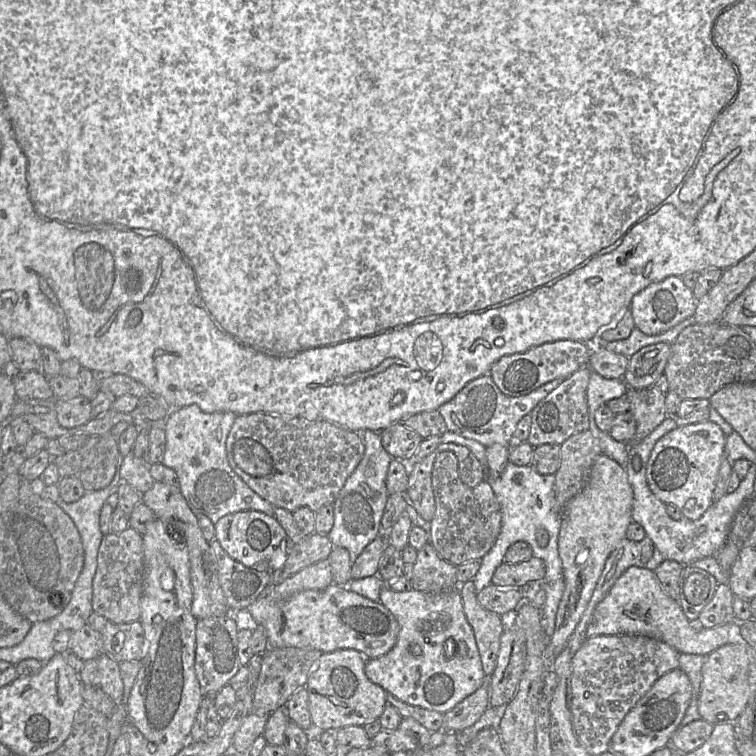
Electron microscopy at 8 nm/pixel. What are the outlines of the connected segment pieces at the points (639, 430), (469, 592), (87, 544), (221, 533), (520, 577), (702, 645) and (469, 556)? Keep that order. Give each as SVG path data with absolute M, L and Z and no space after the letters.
M654 387L629 388L626 395L630 402L629 411L636 420L636 433L632 442L647 437L668 416L665 411L665 394Z
M473 579L459 584L466 619L474 632L482 668L487 677L494 672L506 618L483 608L477 600Z
M119 455L115 475L111 483L104 489L86 492L82 498L73 503L66 503L61 498L55 503L72 519L77 527L84 547L84 566L76 581L76 593L70 609L76 606L79 595L91 572L97 568L97 557L103 534L100 529L100 514L104 503L121 480L123 459Z
M245 510L226 515L215 524L215 539L225 552L236 561L251 568L281 568L291 548L291 541L274 516L255 510Z
M535 556L518 563L503 561L496 568L491 583L500 588L520 588L529 581L541 582L545 573L544 561Z
M631 566L617 579L606 597L596 606L592 620L586 630L586 638L599 635L643 635L668 644L678 653L708 655L728 643L729 629L733 623L735 621L694 631L690 627L689 620L683 613L680 604L662 589L655 572L646 567Z
M451 451L438 455L432 469L436 510L431 522L429 543L444 560L458 566L480 560L495 544L502 528L502 509L487 480L468 487L459 477L458 459Z

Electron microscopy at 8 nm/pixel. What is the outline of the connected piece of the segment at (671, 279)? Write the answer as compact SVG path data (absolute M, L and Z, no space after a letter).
M669 276L660 282L648 285L636 293L630 304L630 311L635 327L647 335L656 335L693 316L697 301L692 290L682 281L681 276Z

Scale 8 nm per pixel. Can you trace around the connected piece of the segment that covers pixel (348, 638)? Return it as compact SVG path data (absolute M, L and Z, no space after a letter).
M335 583L324 589L300 591L286 599L261 595L247 611L255 624L266 629L269 647L308 648L323 653L355 649L366 659L392 649L400 629L394 615L380 601L372 601Z

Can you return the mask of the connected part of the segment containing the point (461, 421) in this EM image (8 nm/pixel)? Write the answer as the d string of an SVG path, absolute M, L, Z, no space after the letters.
M485 374L467 383L454 398L437 410L443 416L449 431L476 440L485 447L493 444L509 446L521 418L530 414L534 407L565 379L554 379L526 395L515 397L501 392L491 375Z

